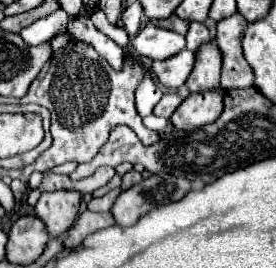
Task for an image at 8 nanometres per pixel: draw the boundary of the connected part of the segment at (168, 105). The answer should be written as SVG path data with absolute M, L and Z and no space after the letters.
M165 93L165 95L161 97L161 101L155 105L153 115L169 119L169 117L175 113L175 109L179 107L179 103L181 103L181 97L179 97L177 93Z

